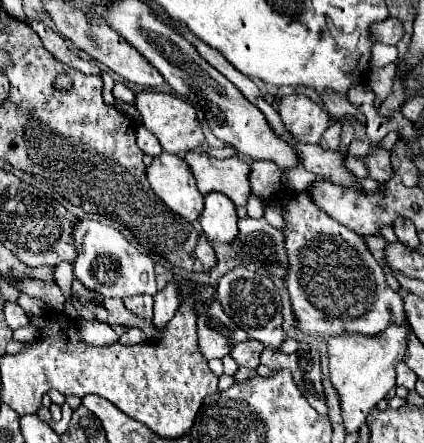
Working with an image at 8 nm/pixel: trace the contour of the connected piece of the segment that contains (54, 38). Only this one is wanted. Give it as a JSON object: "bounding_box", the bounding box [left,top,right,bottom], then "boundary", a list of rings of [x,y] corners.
{"bounding_box":[30,21,100,75],"boundary":[[[30,21],[30,27],[40,35],[44,47],[54,55],[56,61],[60,61],[60,63],[64,63],[64,65],[68,65],[68,67],[72,67],[72,69],[76,69],[84,75],[100,75],[98,65],[94,65],[90,61],[84,61],[76,53],[72,53],[68,49],[68,45],[64,43],[64,39],[56,31],[46,27],[42,21]]]}

